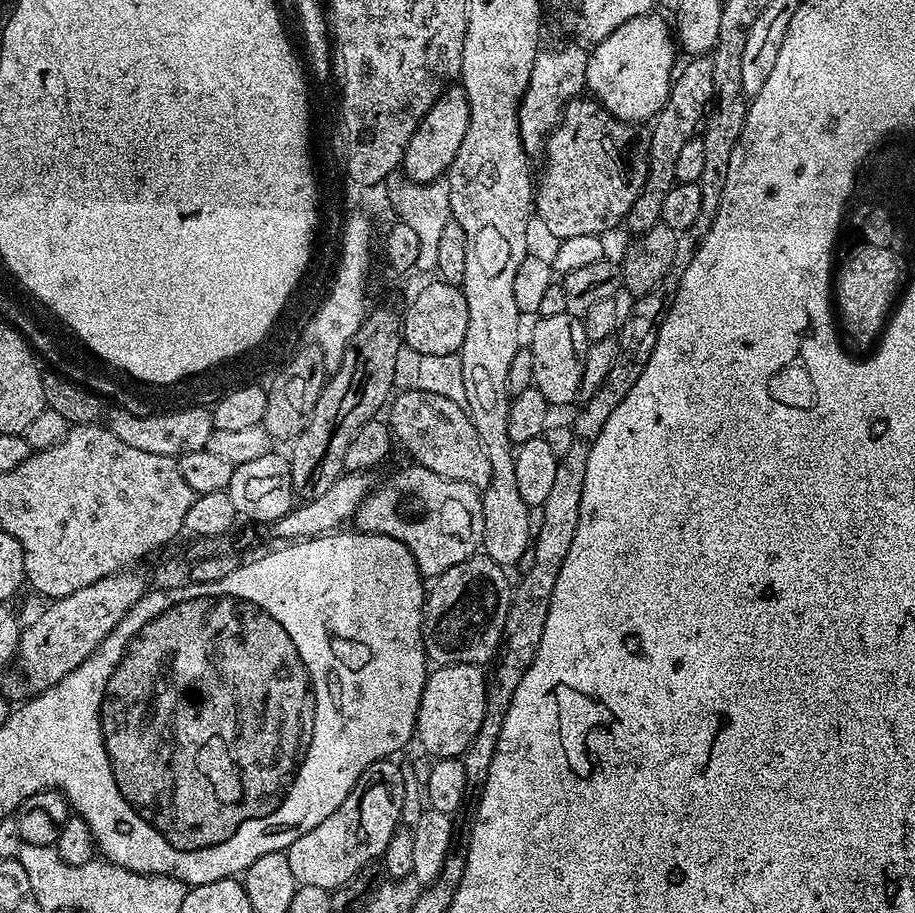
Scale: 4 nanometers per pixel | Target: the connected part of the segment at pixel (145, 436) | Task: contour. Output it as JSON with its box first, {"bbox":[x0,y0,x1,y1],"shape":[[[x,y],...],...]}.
{"bbox":[106,406,212,456],"shape":[[[112,406],[106,412],[106,426],[126,446],[135,446],[138,450],[146,450],[146,454],[162,454],[175,456],[194,454],[194,450],[202,450],[206,446],[206,438],[212,433],[212,413],[207,407],[195,406],[182,408],[172,412],[156,412],[151,416],[136,416],[125,408]]]}

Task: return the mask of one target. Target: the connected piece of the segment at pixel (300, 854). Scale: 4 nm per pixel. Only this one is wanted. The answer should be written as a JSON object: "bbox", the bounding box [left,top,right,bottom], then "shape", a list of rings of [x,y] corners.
{"bbox":[286,759,403,890],"shape":[[[395,759],[371,764],[358,782],[354,782],[350,794],[346,794],[346,802],[342,802],[330,818],[322,818],[318,828],[302,834],[302,838],[286,850],[297,885],[335,890],[353,879],[364,867],[379,861],[386,850],[386,842],[390,842],[401,823],[403,794],[403,778]]]}

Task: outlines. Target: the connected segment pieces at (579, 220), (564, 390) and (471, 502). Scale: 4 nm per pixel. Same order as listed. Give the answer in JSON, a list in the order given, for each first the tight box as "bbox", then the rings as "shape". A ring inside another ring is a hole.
[{"bbox":[534,98,649,242],"shape":[[[595,98],[584,99],[571,100],[560,115],[560,123],[548,135],[542,153],[544,173],[541,176],[539,173],[538,183],[534,188],[535,215],[538,220],[540,216],[545,230],[556,242],[581,234],[603,237],[604,232],[610,231],[611,228],[619,229],[630,206],[634,206],[634,198],[638,198],[646,182],[649,129],[611,116]]]},{"bbox":[530,312,590,405],"shape":[[[564,312],[553,317],[539,317],[536,322],[530,343],[533,356],[532,383],[547,398],[549,405],[568,404],[572,399],[575,401],[580,394],[582,368],[590,343],[583,319]]]},{"bbox":[354,466,484,576],"shape":[[[419,466],[400,468],[389,480],[375,485],[360,503],[354,520],[361,529],[402,542],[410,550],[420,575],[441,576],[450,566],[477,555],[484,543],[482,496],[474,486],[454,478],[442,478]]]}]

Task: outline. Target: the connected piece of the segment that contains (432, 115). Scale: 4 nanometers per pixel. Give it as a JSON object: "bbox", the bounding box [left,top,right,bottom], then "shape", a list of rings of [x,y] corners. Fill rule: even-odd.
{"bbox":[402,86,470,182],"shape":[[[449,86],[430,106],[422,122],[416,127],[416,133],[404,147],[402,172],[409,180],[423,182],[434,180],[445,175],[448,165],[454,162],[454,154],[458,154],[458,146],[462,146],[462,138],[466,138],[466,126],[470,122],[470,106],[463,87]]]}

